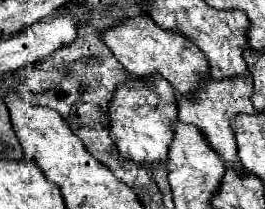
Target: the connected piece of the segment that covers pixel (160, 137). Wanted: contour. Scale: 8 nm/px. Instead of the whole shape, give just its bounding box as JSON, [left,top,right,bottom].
[109,77,177,167]

